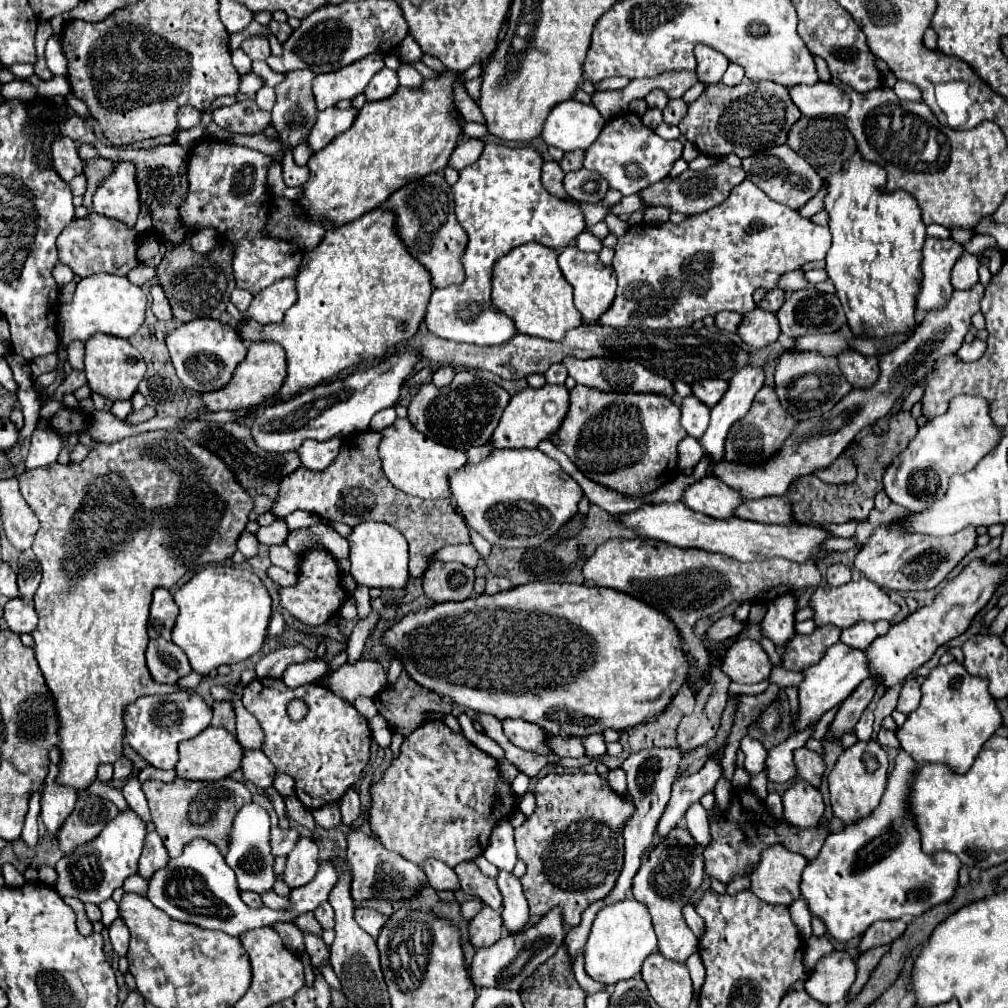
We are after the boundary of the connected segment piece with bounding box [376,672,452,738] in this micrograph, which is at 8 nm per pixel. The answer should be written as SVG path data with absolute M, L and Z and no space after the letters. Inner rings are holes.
M406 672L400 674L394 686L378 694L376 706L380 716L384 716L386 722L404 738L426 722L428 712L452 712L450 702L446 702L436 692L418 686Z

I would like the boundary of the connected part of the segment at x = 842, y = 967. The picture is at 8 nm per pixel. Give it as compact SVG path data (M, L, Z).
M832 952L818 960L806 980L806 992L820 1004L842 1002L856 978L856 964L846 952Z

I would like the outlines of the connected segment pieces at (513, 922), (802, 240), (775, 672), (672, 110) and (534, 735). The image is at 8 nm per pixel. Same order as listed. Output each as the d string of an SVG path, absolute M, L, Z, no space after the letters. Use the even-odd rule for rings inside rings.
M500 872L496 882L498 882L498 888L500 888L502 898L504 898L504 910L502 910L504 926L506 926L508 932L510 930L512 932L520 932L530 920L528 902L524 898L524 890L522 890L520 878L516 878L510 872Z
M744 180L728 198L702 214L686 218L682 224L664 222L660 226L636 224L630 226L624 236L618 238L612 268L618 272L618 292L610 310L600 318L602 326L612 328L686 328L704 316L716 316L722 310L734 310L740 314L750 312L756 304L752 300L754 290L772 290L778 286L782 274L798 270L806 262L824 260L830 248L830 230L814 224L810 218L800 216L784 204L770 200L756 184Z
M774 666L769 676L769 683L785 688L787 686L798 686L803 679L802 672L790 671L780 666Z
M670 100L668 106L664 108L664 122L666 124L678 124L684 118L686 108L688 106L684 104L684 100Z
M504 720L502 724L504 724L504 734L518 748L540 754L540 756L552 754L550 746L546 746L546 738L550 738L550 734L546 734L546 730L542 730L542 726L534 726L530 722L522 722L522 720Z

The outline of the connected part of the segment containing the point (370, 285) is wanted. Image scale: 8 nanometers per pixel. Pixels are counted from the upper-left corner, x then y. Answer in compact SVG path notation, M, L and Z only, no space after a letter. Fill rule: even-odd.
M374 208L350 224L328 230L322 242L306 254L306 264L300 266L296 278L298 300L286 312L284 320L266 326L248 320L238 328L244 340L272 340L286 350L288 376L280 390L282 400L290 400L296 394L318 386L322 380L336 378L344 368L378 358L388 346L396 346L418 332L432 294L430 272L410 256L394 226L396 214L392 210Z

